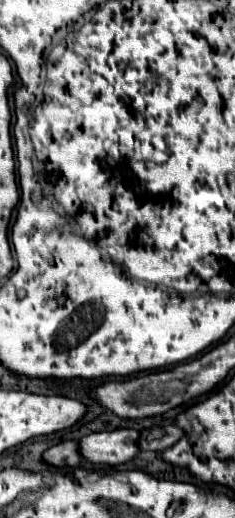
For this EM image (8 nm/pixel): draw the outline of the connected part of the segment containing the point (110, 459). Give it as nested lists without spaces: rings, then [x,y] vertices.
[[[115,429],[109,433],[91,433],[79,441],[85,461],[101,463],[101,465],[121,465],[133,459],[139,453],[137,443],[127,445],[129,433],[139,439],[139,433],[133,429]]]

